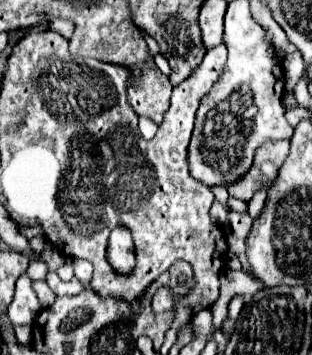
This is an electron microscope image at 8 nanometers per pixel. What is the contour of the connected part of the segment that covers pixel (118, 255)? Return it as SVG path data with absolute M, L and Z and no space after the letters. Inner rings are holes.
M116 228L110 234L110 244L108 244L108 260L118 270L120 274L126 274L134 266L134 244L132 236L126 228Z

